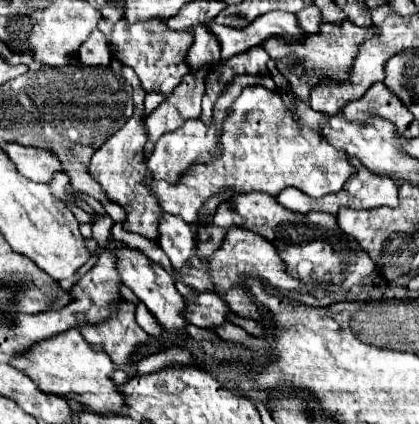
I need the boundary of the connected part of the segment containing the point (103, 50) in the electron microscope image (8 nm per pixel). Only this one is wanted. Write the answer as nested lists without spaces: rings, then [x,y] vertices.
[[[94,28],[88,40],[80,46],[78,58],[80,58],[80,66],[108,66],[110,64],[112,52],[110,52],[106,36],[98,28]]]

